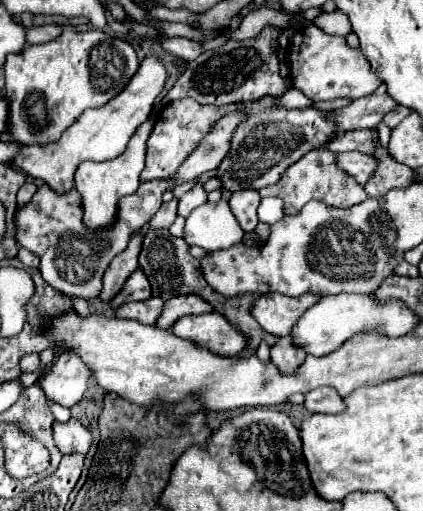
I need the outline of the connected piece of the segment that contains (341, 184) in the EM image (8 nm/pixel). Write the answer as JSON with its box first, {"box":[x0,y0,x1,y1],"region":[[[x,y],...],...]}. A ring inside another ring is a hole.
{"box":[260,148,366,214],"region":[[[316,148],[316,150],[308,152],[308,156],[302,156],[296,164],[292,164],[292,168],[288,168],[282,174],[278,184],[262,188],[260,196],[282,198],[286,214],[298,214],[300,208],[310,200],[322,200],[324,204],[334,206],[334,208],[350,208],[350,206],[366,200],[364,188],[360,184],[356,184],[356,180],[352,180],[352,176],[348,176],[334,164],[334,152],[330,152],[326,148]]]}

